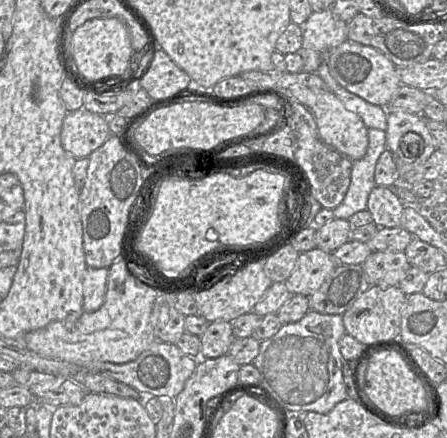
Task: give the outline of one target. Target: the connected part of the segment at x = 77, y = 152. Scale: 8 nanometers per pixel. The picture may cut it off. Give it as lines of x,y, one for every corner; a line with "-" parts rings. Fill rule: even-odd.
84,108
68,112
61,129
61,144
76,159
89,157
111,135
104,115

